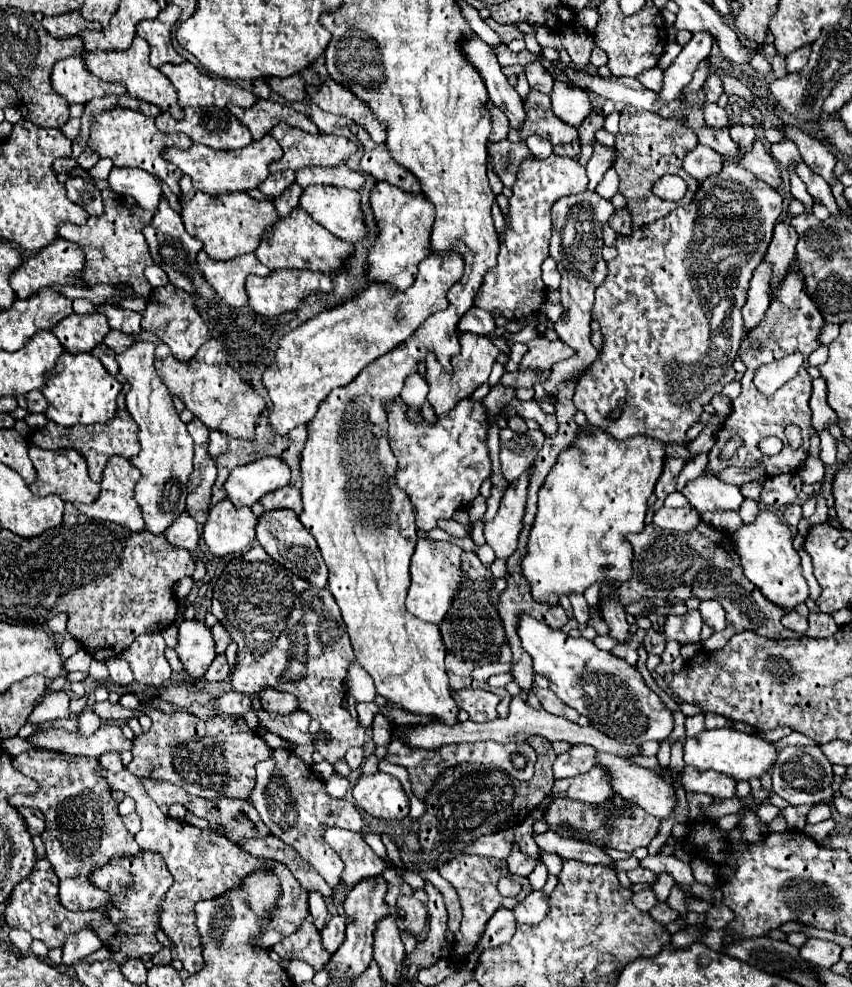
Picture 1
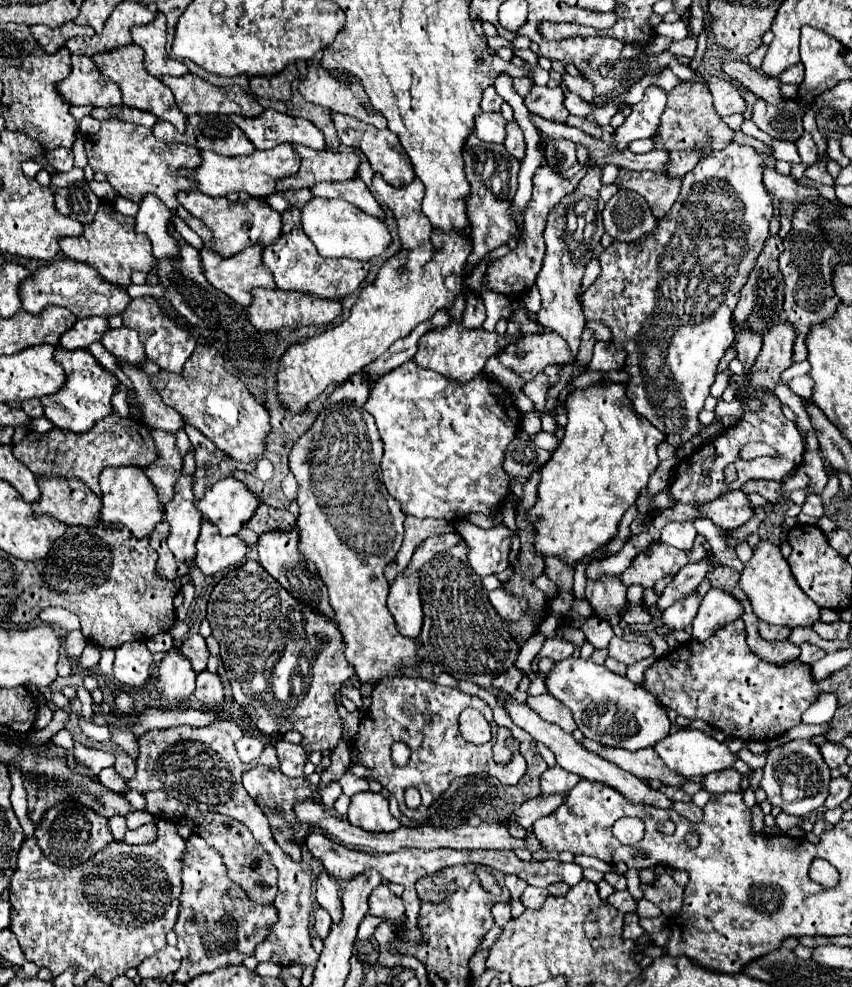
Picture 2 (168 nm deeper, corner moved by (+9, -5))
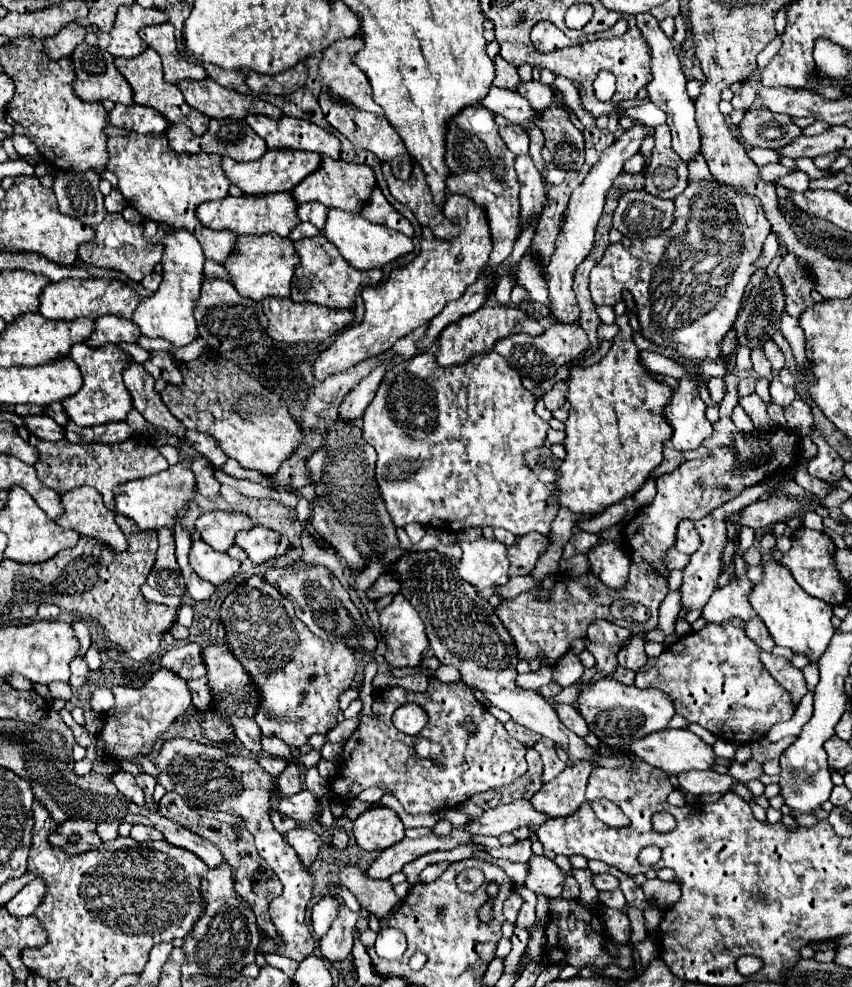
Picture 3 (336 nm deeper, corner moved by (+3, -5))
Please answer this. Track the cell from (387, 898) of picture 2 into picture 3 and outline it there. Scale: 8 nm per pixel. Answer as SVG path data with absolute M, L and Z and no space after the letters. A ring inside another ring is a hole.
M357 864L343 866L339 870L339 882L359 900L361 908L379 920L385 920L401 902L389 880L373 880Z

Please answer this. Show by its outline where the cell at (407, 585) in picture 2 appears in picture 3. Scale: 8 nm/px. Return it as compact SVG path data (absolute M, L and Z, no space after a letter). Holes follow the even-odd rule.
M395 594L393 602L383 608L381 636L385 638L385 660L391 668L415 668L423 662L423 652L429 648L423 620L409 600Z

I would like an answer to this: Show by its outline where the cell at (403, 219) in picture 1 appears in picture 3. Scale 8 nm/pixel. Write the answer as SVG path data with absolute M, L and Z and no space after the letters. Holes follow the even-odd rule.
M383 162L381 168L383 168L383 174L387 178L393 198L397 198L401 204L409 206L421 226L429 226L437 236L441 236L445 240L453 240L459 234L459 228L453 226L453 222L443 216L443 208L433 202L431 190L425 182L425 174L419 168L419 164L413 164L413 174L409 180L395 178L391 174L391 166L387 162Z

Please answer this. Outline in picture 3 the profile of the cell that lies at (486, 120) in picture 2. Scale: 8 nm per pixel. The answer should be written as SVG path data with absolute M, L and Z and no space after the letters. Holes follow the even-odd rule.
M501 126L499 134L501 134L507 148L513 154L517 154L517 156L519 154L529 154L529 136L523 128L519 128L519 126Z

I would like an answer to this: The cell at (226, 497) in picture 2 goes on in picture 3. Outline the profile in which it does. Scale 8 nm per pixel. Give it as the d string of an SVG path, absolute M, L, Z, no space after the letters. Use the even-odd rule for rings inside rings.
M209 512L195 522L201 540L217 552L227 552L233 546L237 532L253 528L249 516L229 512Z

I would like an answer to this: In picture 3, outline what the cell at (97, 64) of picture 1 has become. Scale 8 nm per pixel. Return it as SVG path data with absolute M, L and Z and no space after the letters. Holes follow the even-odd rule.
M147 48L143 54L139 54L139 56L135 56L135 58L115 58L115 66L117 66L117 70L127 78L127 82L131 84L131 88L133 88L133 102L135 102L135 104L155 108L155 110L161 112L171 124L179 124L179 122L181 122L181 124L187 124L195 134L207 132L207 124L209 124L211 118L209 118L209 116L203 116L203 114L199 114L199 112L195 112L195 108L191 108L191 106L185 102L185 98L183 98L179 86L173 86L173 84L165 82L165 78L163 78L163 68L161 68L161 58L157 56L155 50Z

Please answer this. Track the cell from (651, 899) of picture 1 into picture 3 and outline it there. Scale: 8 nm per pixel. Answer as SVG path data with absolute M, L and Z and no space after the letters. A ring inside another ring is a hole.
M617 888L617 890L609 890L609 892L599 892L599 902L607 908L615 908L615 910L623 910L625 908L625 896L623 892Z

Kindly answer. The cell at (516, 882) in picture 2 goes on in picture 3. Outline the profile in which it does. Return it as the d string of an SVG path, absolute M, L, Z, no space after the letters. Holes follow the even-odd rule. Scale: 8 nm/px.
M519 886L517 888L519 892L521 892L521 896L523 896L523 906L521 906L521 910L519 910L519 916L517 916L517 920L515 920L515 926L517 928L523 928L523 930L531 930L531 926L535 924L535 920L537 920L537 916L535 916L535 894L531 892L531 890L527 890L525 886Z

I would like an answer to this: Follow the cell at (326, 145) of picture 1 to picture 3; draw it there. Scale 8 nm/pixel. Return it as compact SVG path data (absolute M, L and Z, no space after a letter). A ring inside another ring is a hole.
M323 156L323 164L317 172L313 172L311 176L307 176L307 180L303 180L297 188L293 188L293 198L299 204L307 204L307 202L321 202L327 208L339 208L339 210L347 210L347 212L361 212L361 208L367 204L367 200L371 198L373 188L377 186L375 174L369 166L365 164L351 164L351 162L343 162L343 160L333 160Z

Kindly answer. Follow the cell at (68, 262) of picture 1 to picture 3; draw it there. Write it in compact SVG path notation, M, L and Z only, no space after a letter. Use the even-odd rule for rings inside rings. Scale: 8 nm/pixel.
M65 278L61 282L47 284L39 300L41 300L39 312L51 320L75 320L81 316L97 320L107 314L131 318L135 312L135 306L139 304L139 294L133 288L129 288L125 282L113 280L113 278L89 278L89 280Z

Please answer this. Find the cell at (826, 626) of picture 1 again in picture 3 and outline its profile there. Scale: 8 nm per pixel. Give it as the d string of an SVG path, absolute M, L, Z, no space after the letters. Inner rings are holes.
M805 666L803 674L805 674L805 680L807 680L807 690L813 692L817 682L819 682L819 668L817 666Z

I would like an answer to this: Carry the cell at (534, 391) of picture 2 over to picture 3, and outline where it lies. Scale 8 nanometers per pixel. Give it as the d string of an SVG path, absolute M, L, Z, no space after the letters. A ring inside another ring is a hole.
M555 382L553 388L543 396L543 402L545 402L547 410L553 412L553 410L561 408L561 406L565 404L565 394L567 394L567 390L569 390L567 382Z

